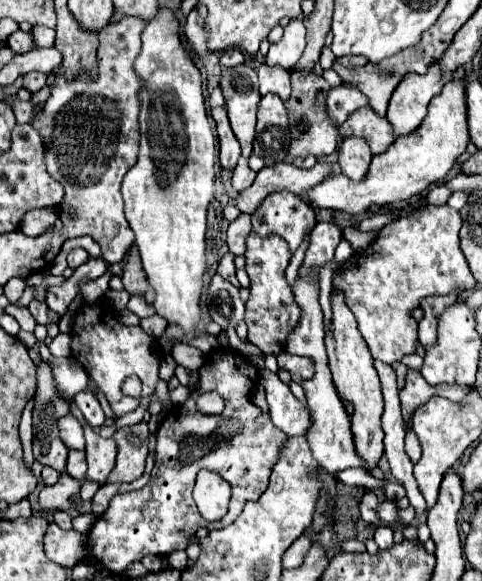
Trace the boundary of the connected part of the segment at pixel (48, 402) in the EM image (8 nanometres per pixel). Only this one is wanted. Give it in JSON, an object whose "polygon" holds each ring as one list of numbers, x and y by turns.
{"polygon":[[41,363,37,367,37,393,35,393,35,409,33,409,33,455,43,467,53,467,55,471,63,473,67,463,67,447,63,441,59,441,59,429,57,419,69,413,69,405,57,397,53,389,53,377,47,363]]}

